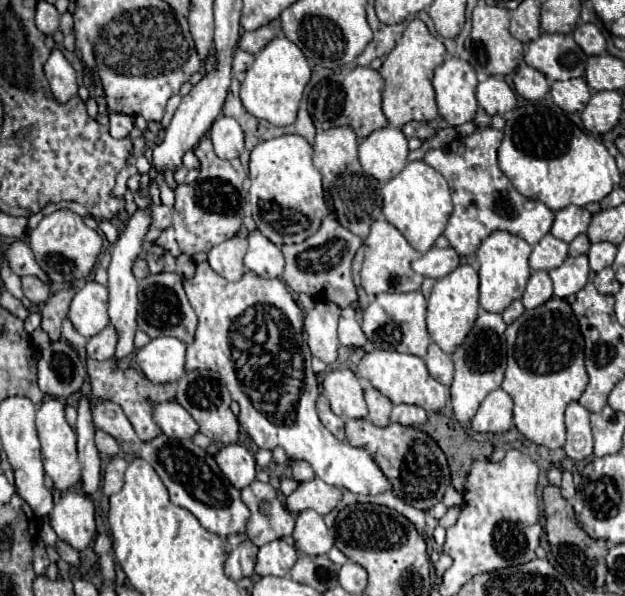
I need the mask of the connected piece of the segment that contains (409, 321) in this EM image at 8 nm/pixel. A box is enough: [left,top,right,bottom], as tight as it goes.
[362,291,430,357]

